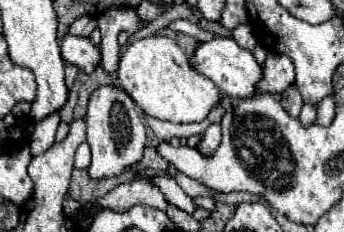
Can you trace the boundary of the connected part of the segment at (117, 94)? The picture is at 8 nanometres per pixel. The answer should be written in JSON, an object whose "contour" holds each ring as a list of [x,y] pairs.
{"contour":[[[99,87],[87,107],[87,143],[91,147],[91,165],[87,169],[91,179],[105,179],[121,175],[127,167],[135,165],[143,157],[145,149],[145,125],[139,117],[135,101],[119,87]]]}

